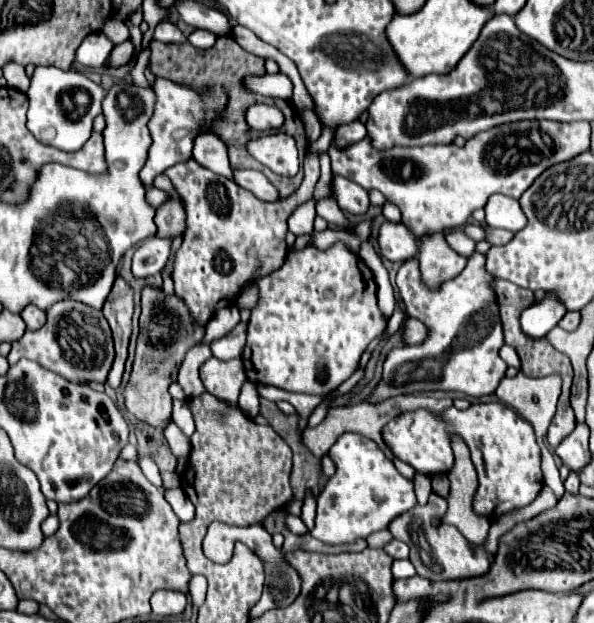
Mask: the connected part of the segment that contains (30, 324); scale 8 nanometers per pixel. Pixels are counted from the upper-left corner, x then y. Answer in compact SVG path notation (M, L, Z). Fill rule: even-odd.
M28 305L20 315L28 329L40 329L46 323L46 313L42 309L38 309L36 305Z

